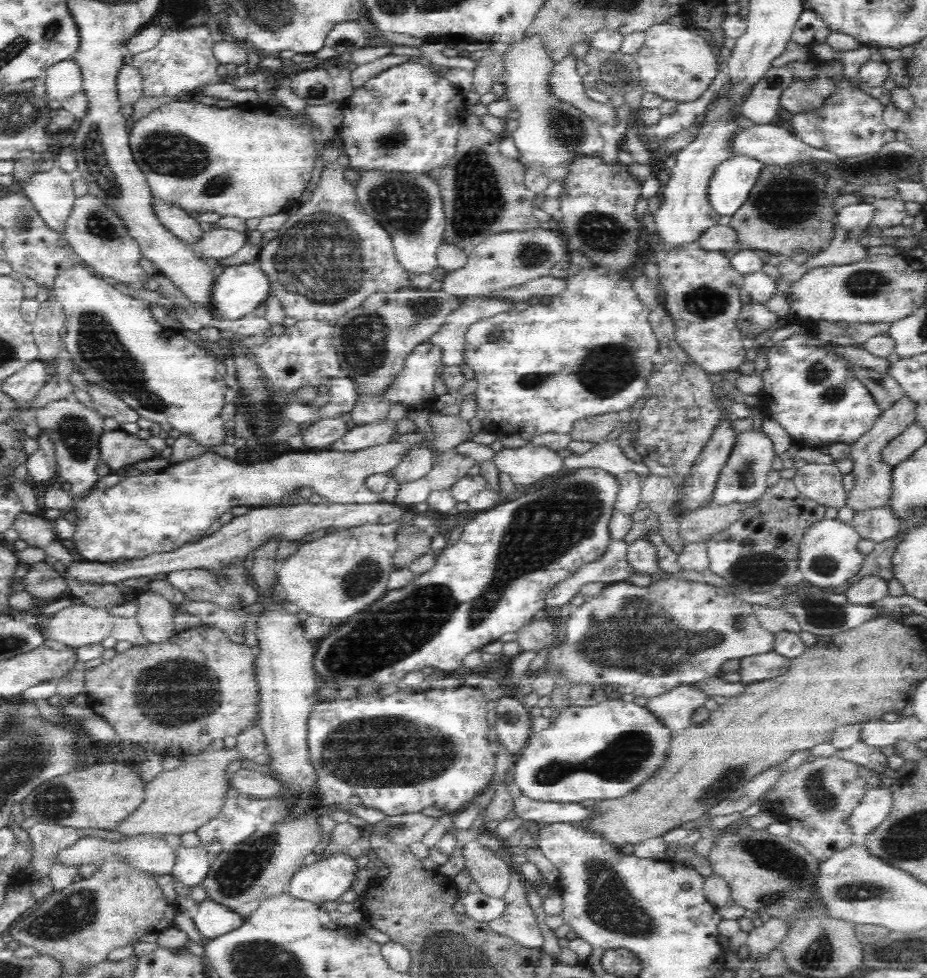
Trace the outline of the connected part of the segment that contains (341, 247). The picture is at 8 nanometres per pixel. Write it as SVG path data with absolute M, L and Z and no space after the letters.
M338 162L336 164L328 165L326 168L322 168L320 178L310 199L301 206L296 214L286 220L286 224L277 230L277 236L266 243L266 245L259 250L259 255L257 256L256 265L259 266L263 270L263 273L269 278L270 294L278 296L280 301L282 301L282 305L284 305L284 312L286 315L297 321L311 319L332 322L332 324L334 324L344 316L345 312L348 312L353 308L358 308L364 302L364 299L373 292L391 293L397 289L410 287L410 279L408 278L409 272L395 257L393 242L390 235L379 225L379 222L376 219L364 212L364 209L356 196L356 187L352 185L350 181L346 180L344 170L345 168L340 166Z

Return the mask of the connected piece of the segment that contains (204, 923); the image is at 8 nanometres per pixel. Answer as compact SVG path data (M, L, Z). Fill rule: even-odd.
M205 899L197 903L189 912L198 934L205 941L216 939L238 928L246 917L240 916L222 904Z

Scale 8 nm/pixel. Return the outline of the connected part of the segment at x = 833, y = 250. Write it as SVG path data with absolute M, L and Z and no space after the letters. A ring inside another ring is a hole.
M835 230L832 243L818 254L802 259L802 266L806 272L822 266L842 266L843 264L854 264L862 260L867 254L867 248L858 241L850 241L840 230Z

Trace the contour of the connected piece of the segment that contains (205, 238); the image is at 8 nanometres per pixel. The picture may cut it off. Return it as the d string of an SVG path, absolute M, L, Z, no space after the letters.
M222 227L204 231L192 245L202 259L222 260L236 254L248 241L248 232Z

